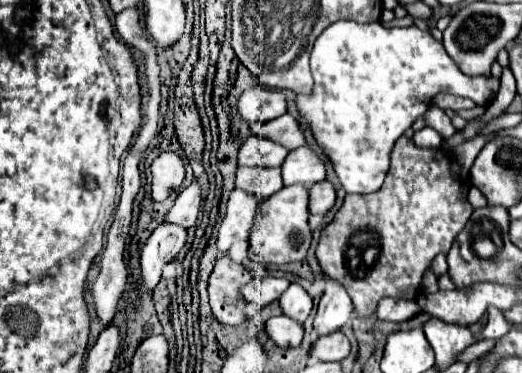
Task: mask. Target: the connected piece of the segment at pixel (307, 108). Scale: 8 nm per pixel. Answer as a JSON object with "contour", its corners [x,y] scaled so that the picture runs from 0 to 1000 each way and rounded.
{"contour":[[[667,54],[640,59],[628,70],[602,113],[594,150],[594,182],[602,204],[602,241],[594,257],[567,257],[575,306],[594,332],[605,381],[621,397],[640,456],[663,515],[705,520],[720,515],[747,440],[747,402],[755,381],[805,316],[824,268],[839,247],[862,247],[874,257],[904,263],[916,284],[931,284],[950,263],[958,214],[939,209],[900,209],[881,193],[870,161],[854,145],[847,113],[828,102],[828,91],[808,86],[801,70],[785,75],[739,75],[728,59],[716,64],[682,64]]]}

